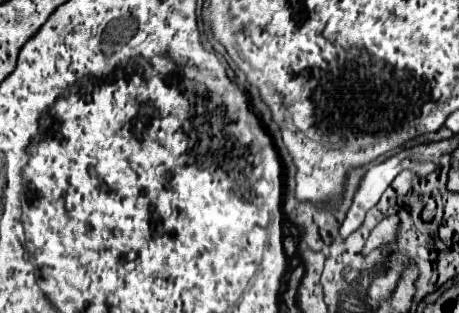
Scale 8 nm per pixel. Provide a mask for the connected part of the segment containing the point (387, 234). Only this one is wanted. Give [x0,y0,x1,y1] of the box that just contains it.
[364,217,398,255]

